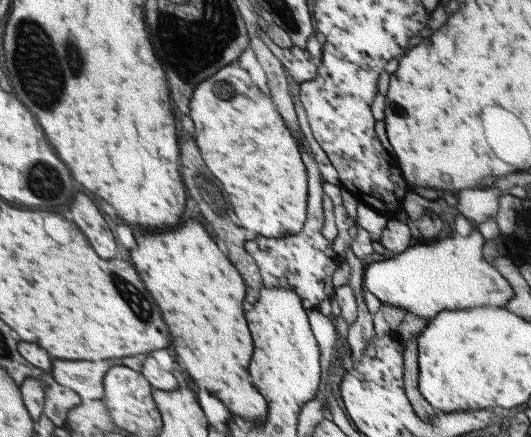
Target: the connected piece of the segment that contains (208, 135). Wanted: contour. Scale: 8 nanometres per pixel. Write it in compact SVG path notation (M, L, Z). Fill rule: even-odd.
M234 63L225 67L220 75L216 74L216 77L202 83L202 87L198 87L198 95L194 95L192 117L198 127L200 149L210 163L210 169L224 181L228 193L232 193L242 225L274 239L301 233L306 222L308 201L306 167L300 159L296 139L290 135L278 108L252 82L248 71ZM238 75L246 75L246 83L244 79L238 79ZM222 79L228 83L232 81L232 85L244 85L246 95L240 93L240 97L234 97L234 93L224 91L220 97L216 93L216 85Z

